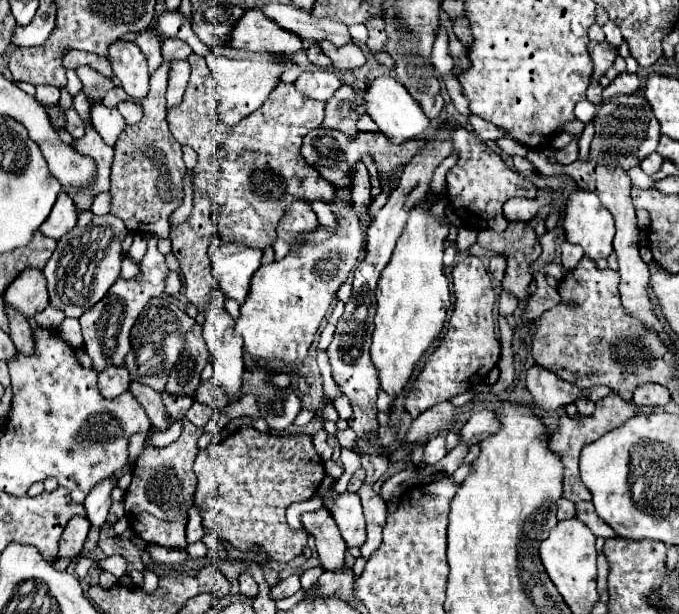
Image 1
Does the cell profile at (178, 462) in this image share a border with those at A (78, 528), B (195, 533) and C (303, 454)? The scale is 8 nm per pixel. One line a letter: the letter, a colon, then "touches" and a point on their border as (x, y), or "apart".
A: apart
B: touches (185, 525)
C: touches (195, 476)

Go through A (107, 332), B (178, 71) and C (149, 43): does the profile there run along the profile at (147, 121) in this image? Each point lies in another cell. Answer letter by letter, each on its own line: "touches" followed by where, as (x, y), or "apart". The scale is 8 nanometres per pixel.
A: touches (152, 233)
B: touches (168, 79)
C: touches (162, 59)

